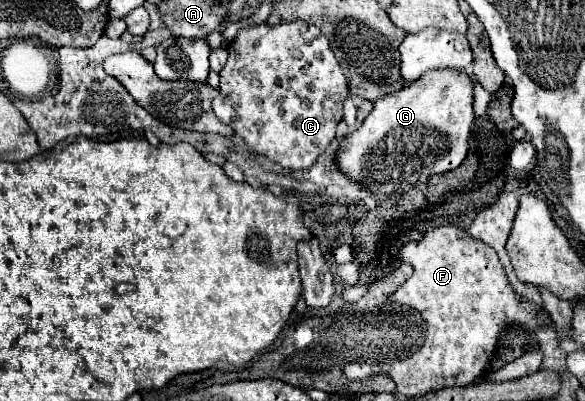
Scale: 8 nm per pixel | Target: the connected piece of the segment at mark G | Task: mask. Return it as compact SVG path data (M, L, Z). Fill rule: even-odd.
M454 69L426 71L416 83L378 99L364 123L342 139L334 161L342 175L366 183L374 195L394 193L402 189L404 171L408 185L414 185L459 167L468 153L472 121L470 75ZM438 123L446 123L446 133Z

